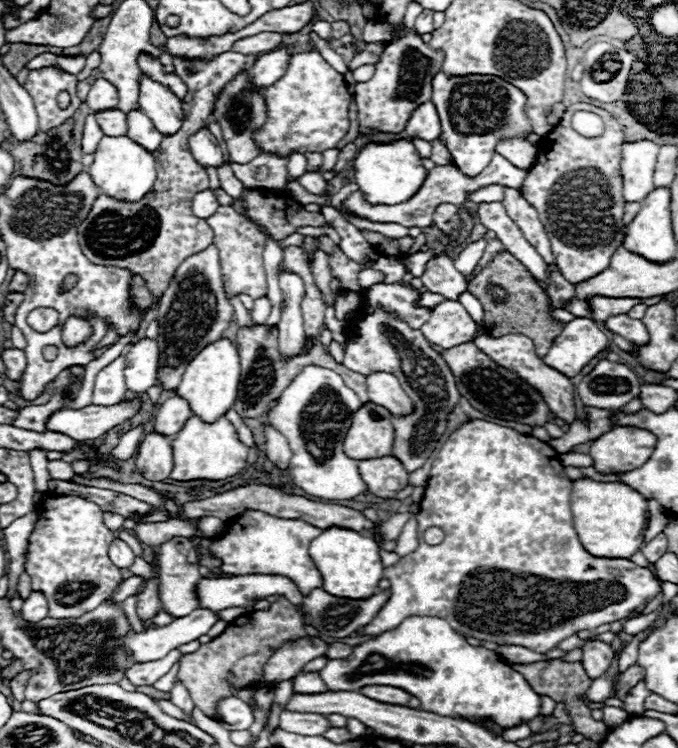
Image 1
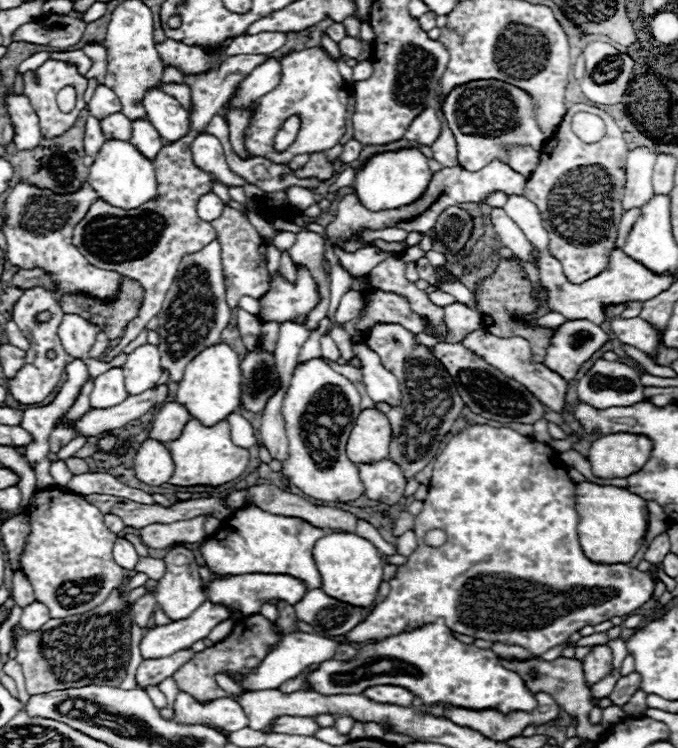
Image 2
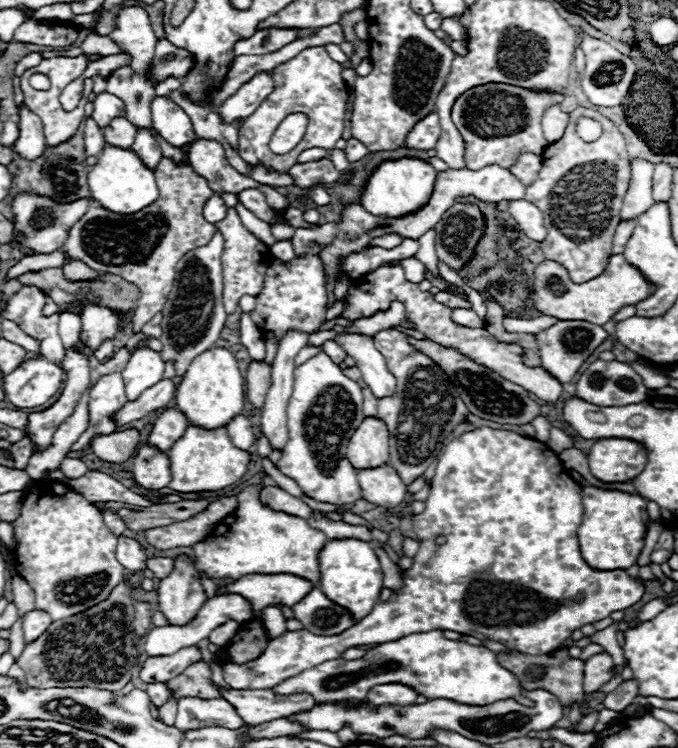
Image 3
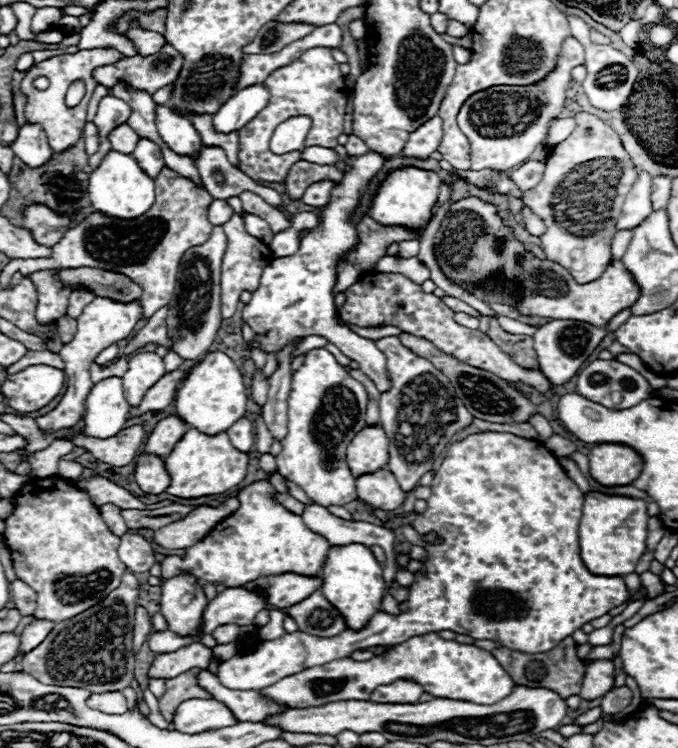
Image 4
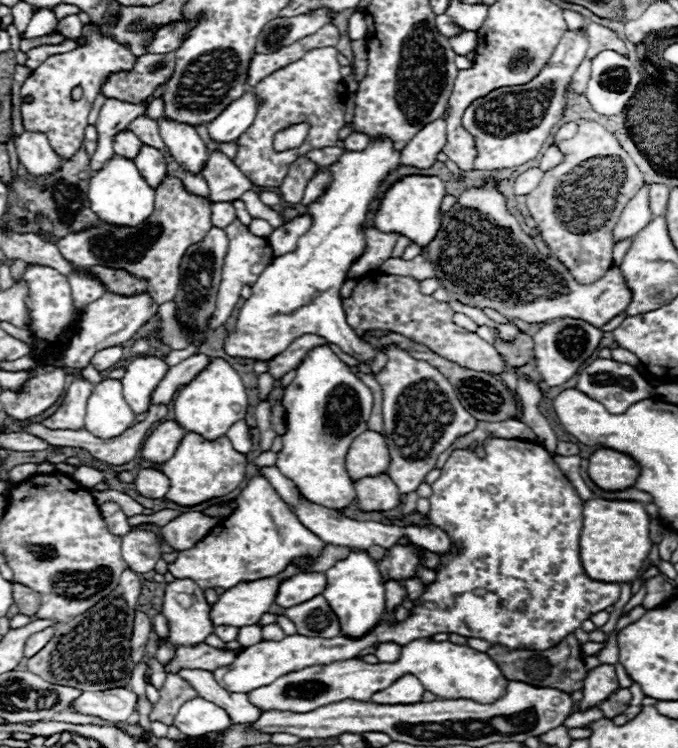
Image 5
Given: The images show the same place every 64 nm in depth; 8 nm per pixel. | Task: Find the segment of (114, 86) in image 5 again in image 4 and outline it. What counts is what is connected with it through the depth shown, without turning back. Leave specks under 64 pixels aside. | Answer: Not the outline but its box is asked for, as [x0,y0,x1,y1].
[94,44,182,94]

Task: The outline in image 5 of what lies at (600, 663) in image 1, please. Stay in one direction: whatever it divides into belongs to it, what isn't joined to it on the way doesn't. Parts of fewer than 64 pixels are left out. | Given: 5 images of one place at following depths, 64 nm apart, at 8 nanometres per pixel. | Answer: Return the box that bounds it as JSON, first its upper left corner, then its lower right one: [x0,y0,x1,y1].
[578,664,620,712]

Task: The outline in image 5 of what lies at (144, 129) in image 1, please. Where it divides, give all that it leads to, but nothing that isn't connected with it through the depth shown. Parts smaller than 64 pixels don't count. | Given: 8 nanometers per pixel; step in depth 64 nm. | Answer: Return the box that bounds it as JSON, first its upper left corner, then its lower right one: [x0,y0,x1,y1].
[134,146,166,190]

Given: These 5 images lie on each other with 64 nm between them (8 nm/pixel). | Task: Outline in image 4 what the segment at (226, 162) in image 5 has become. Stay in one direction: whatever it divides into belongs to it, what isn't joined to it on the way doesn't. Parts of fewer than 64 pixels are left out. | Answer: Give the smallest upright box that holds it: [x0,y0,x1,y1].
[196,146,282,206]

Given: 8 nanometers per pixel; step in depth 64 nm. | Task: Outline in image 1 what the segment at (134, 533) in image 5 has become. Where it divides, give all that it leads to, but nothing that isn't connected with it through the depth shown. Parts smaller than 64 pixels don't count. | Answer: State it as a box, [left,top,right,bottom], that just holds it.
[108,538,134,568]

